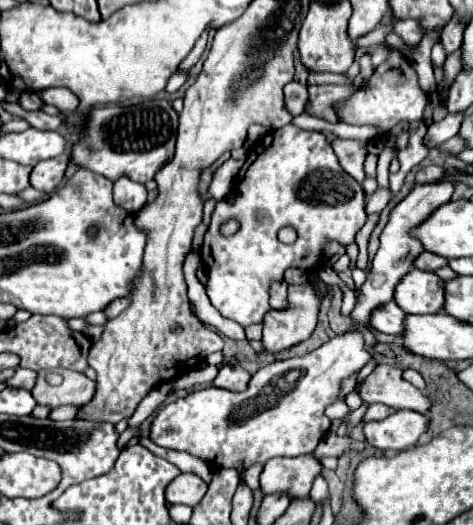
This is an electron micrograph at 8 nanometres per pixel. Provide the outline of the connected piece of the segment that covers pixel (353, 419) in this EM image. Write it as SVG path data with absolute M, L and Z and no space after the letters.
M363 403L357 410L347 417L348 426L346 436L350 436L350 431L362 420L368 407L369 405L367 403Z

